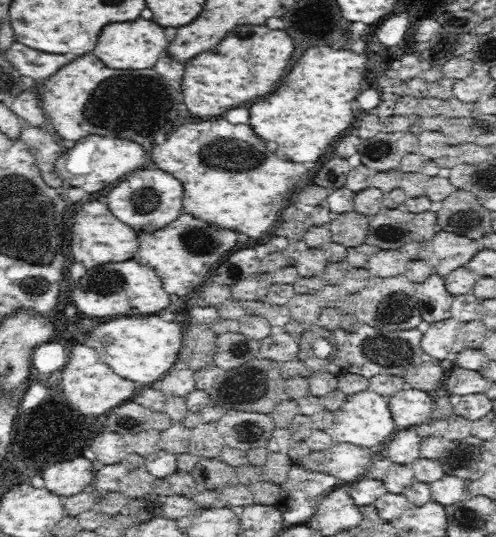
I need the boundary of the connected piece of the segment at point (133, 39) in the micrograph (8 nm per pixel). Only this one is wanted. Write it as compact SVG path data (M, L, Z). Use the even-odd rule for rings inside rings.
M138 19L138 21L124 21L124 23L114 23L106 25L98 37L98 45L94 53L112 69L148 69L154 67L156 59L160 53L166 49L168 41L164 37L164 29L148 19Z

